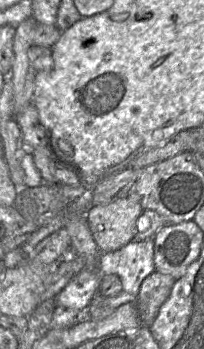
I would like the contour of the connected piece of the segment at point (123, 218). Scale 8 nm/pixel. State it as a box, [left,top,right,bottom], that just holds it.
[87,196,143,252]

